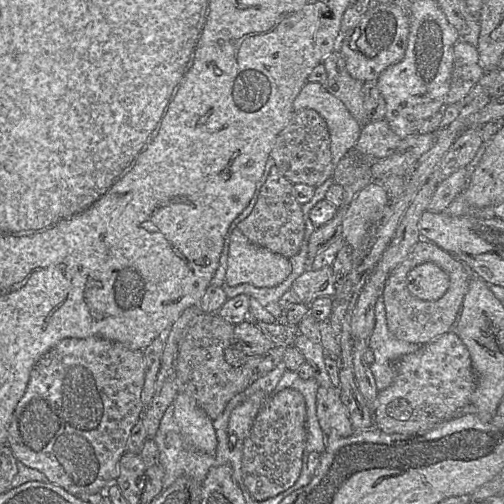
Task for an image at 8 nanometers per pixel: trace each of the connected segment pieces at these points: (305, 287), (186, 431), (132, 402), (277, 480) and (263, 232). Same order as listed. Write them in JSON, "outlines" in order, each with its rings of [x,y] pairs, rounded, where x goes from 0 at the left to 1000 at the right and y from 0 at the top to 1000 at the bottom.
{"outlines":[[[[655,528],[635,536],[607,536],[579,562],[581,577],[595,593],[595,601],[615,605],[635,589],[665,587],[665,552]]],[[[355,778],[341,800],[345,831],[367,875],[387,893],[421,901],[431,865],[419,833],[385,790]]],[[[179,667],[169,671],[127,671],[87,700],[62,734],[50,780],[34,800],[14,851],[12,881],[28,907],[58,929],[85,938],[95,956],[125,968],[147,984],[167,978],[206,976],[222,958],[228,958],[236,940],[236,915],[252,895],[252,873],[270,837],[282,829],[286,804],[280,794],[286,762],[286,706],[280,694],[262,694],[252,687],[218,673]]],[[[579,770],[546,778],[512,817],[484,875],[482,954],[508,994],[546,986],[591,952],[607,883],[607,802],[601,784]]],[[[548,329],[538,331],[502,417],[468,448],[500,484],[556,504],[571,516],[593,500],[605,466],[599,413],[583,393],[579,379],[581,365]]]]}

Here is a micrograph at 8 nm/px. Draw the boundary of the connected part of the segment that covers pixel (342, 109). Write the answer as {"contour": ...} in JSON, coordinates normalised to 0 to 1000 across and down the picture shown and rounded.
{"contour":[[[607,163],[581,200],[583,222],[601,216],[621,216],[645,238],[667,327],[708,284],[718,248],[671,194],[631,165]]]}

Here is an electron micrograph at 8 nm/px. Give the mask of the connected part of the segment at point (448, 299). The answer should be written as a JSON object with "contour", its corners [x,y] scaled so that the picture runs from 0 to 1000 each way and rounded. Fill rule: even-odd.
{"contour":[[[833,474],[764,558],[756,589],[762,593],[766,643],[772,659],[790,675],[835,687],[895,657],[929,575],[933,548],[933,536],[911,514],[865,484]],[[847,520],[869,526],[891,550],[891,569],[883,583],[857,599],[819,589],[808,573],[812,540],[825,528]]]}

